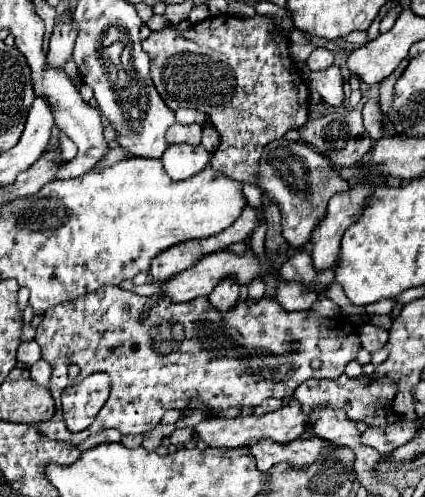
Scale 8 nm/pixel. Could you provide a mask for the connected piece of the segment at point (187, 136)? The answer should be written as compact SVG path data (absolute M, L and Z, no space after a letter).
M174 124L166 132L166 142L168 144L192 144L192 146L198 146L200 140L202 140L202 126L200 124L190 124L190 126Z

